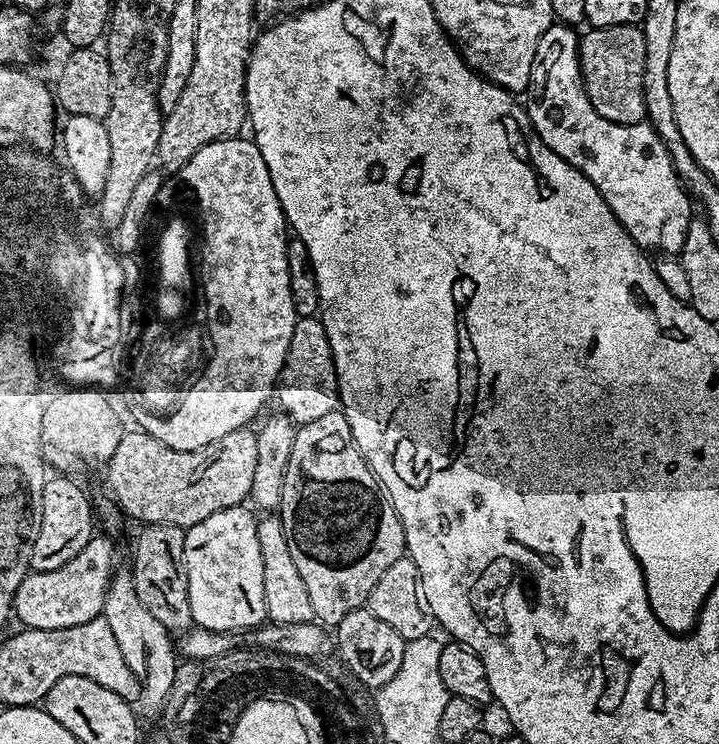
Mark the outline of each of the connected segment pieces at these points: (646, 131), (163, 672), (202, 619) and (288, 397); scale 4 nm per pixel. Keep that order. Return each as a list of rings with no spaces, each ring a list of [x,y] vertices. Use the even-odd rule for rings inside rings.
[[[554,22],[546,34],[542,34],[530,66],[526,111],[538,138],[542,138],[542,142],[546,142],[546,146],[550,146],[558,158],[570,162],[570,166],[577,168],[595,186],[606,206],[610,206],[620,225],[627,230],[630,238],[634,238],[638,247],[652,254],[679,254],[682,242],[686,242],[686,230],[694,219],[693,201],[677,178],[670,154],[651,124],[610,122],[602,118],[598,110],[594,110],[580,73],[580,36],[575,27]]]
[[[117,571],[113,575],[107,586],[101,617],[113,631],[114,640],[118,643],[123,661],[139,680],[141,699],[148,700],[155,706],[161,705],[166,688],[172,686],[178,656],[173,639],[170,640],[169,629],[162,626],[162,622],[154,618],[138,598],[131,571]]]
[[[247,507],[227,508],[218,510],[218,514],[210,514],[202,522],[198,522],[184,533],[184,569],[188,579],[188,597],[190,598],[190,610],[192,611],[192,624],[197,628],[205,628],[211,632],[243,633],[249,628],[258,628],[266,620],[266,598],[262,590],[262,550],[258,550],[258,530],[256,529],[257,517],[247,512]]]
[[[316,316],[299,317],[290,338],[284,369],[280,371],[280,379],[274,389],[274,404],[299,426],[314,422],[314,418],[322,418],[322,414],[337,411],[339,403],[338,374],[324,324]]]

